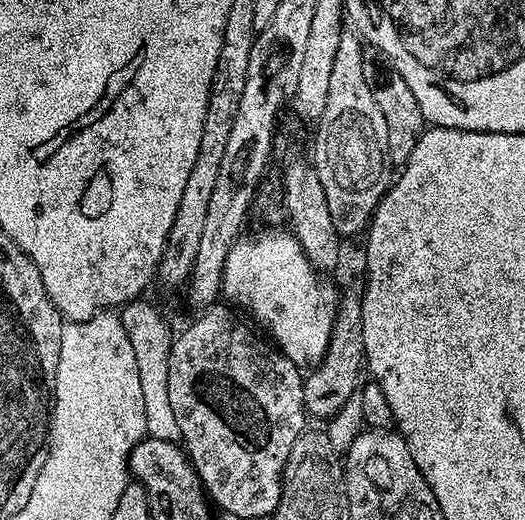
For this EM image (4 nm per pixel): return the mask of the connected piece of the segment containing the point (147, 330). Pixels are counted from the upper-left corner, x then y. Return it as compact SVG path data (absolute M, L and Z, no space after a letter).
M147 298L130 300L117 312L121 326L133 345L133 354L137 358L137 370L141 374L141 395L145 401L145 426L147 436L161 438L165 442L179 444L181 430L177 427L177 417L169 403L169 354L173 331L163 321L163 316L147 301Z

